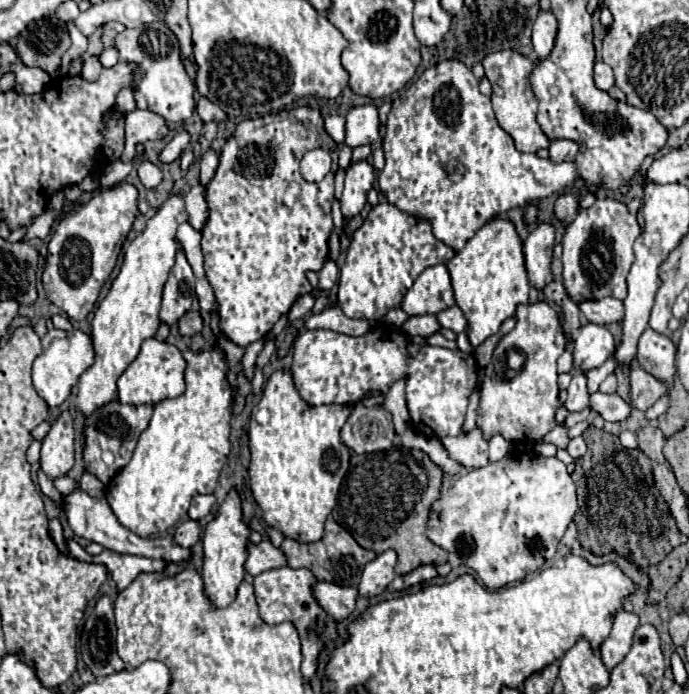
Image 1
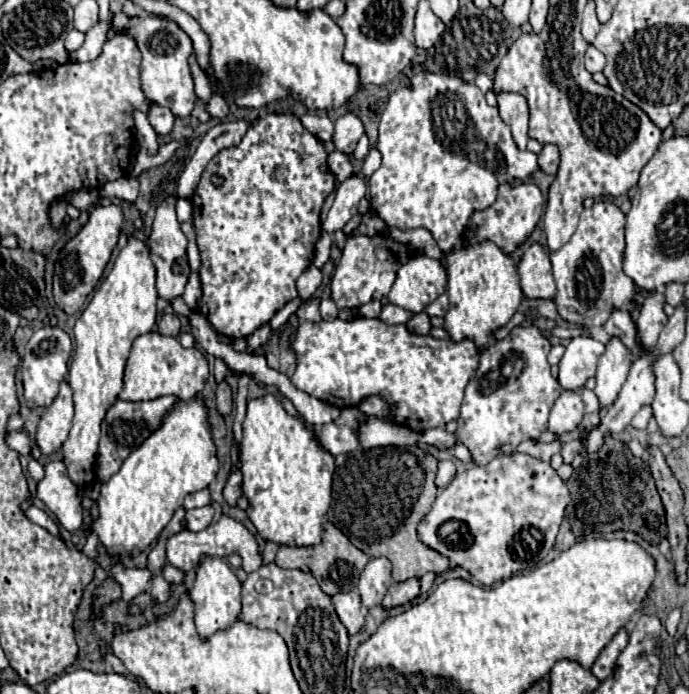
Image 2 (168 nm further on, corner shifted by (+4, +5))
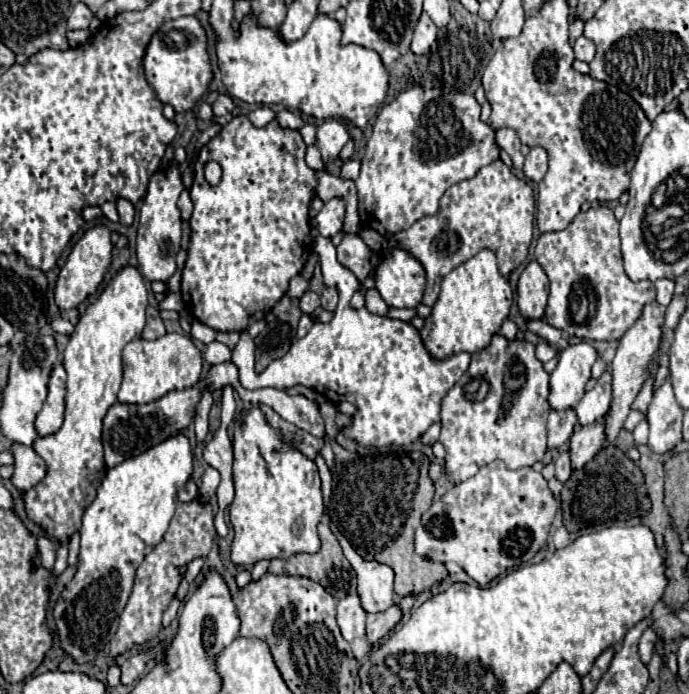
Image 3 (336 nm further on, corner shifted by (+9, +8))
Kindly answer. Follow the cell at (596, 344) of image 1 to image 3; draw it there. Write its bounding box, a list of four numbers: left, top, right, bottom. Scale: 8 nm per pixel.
[548,342,598,410]

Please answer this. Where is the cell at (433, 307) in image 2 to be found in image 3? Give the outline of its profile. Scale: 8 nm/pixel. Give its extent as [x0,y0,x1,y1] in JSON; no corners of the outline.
[394,160,534,306]

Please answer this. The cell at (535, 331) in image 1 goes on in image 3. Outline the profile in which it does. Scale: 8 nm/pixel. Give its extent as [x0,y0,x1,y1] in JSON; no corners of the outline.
[440,334,550,482]

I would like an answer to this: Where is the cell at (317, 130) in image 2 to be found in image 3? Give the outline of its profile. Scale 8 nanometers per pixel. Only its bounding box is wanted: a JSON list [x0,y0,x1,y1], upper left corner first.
[276,110,306,130]

